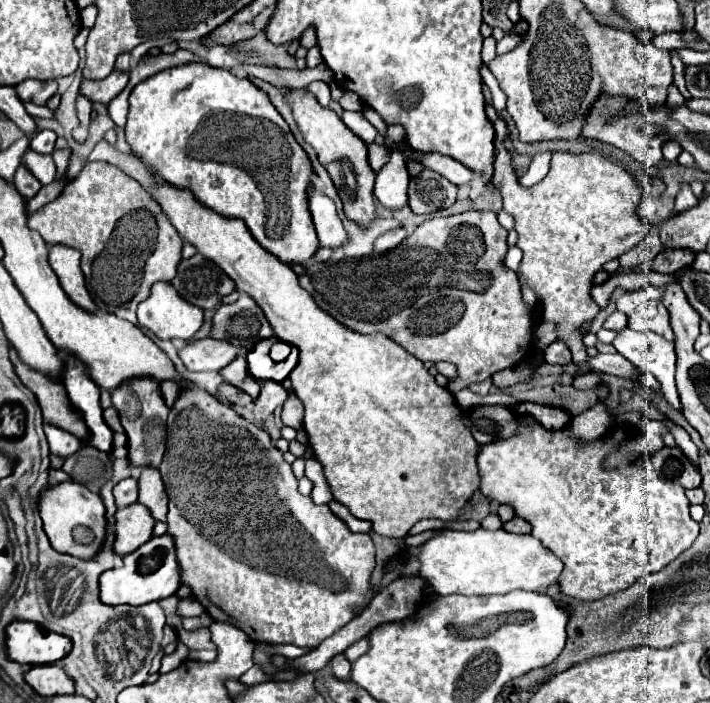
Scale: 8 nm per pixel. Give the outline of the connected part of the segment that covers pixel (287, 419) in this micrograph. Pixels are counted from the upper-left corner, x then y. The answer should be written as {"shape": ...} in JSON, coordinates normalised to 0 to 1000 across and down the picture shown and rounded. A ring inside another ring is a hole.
{"shape":[[[408,560],[406,569],[400,572],[397,600],[411,609],[425,609],[425,589],[428,589],[428,578],[425,578],[423,566],[417,560]]]}

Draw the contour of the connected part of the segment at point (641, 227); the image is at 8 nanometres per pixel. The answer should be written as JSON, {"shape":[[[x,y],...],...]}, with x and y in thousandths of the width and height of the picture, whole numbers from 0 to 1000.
{"shape":[[[704,211],[699,219],[693,259],[710,282],[710,299],[724,307],[724,327],[730,330],[730,353],[738,358],[738,367],[727,387],[732,395],[732,407],[735,410],[744,407],[755,415],[755,424],[763,438],[763,455],[786,461],[783,464],[786,484],[792,484],[800,492],[808,518],[814,521],[811,535],[820,535],[828,529],[828,509],[831,509],[820,486],[823,481],[820,461],[834,458],[845,444],[845,435],[831,421],[831,413],[837,407],[834,395],[839,393],[839,387],[848,384],[854,373],[882,361],[885,356],[899,350],[899,344],[913,333],[913,321],[896,302],[899,287],[907,279],[907,267],[887,245],[882,245],[876,236],[870,236],[868,230],[842,216],[823,216],[823,219],[783,216],[777,222],[777,236],[769,253],[761,256],[755,265],[738,267],[727,256],[727,245],[718,233],[718,219],[713,211]]]}

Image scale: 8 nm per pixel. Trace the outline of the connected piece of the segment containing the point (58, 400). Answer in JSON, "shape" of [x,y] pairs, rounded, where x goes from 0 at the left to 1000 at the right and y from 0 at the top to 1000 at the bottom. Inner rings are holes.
{"shape":[[[14,495],[14,512],[23,521],[23,532],[28,535],[28,541],[51,560],[59,580],[62,600],[96,612],[113,626],[124,626],[127,615],[121,609],[121,600],[115,600],[118,597],[115,589],[99,575],[93,555],[87,555],[87,546],[70,541],[56,529],[48,529],[45,523],[37,523],[37,518],[28,515],[23,498],[17,495]]]}

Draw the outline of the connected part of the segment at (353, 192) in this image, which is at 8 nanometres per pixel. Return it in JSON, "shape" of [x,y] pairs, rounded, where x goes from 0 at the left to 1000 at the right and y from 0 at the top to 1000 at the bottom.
{"shape":[[[397,125],[397,134],[400,134],[400,142],[406,145],[406,151],[411,154],[414,171],[417,171],[428,199],[445,213],[451,233],[462,242],[462,248],[482,282],[487,310],[515,321],[515,316],[521,316],[530,307],[527,304],[527,279],[524,279],[530,245],[518,233],[515,205],[510,202],[510,196],[496,191],[496,185],[482,174],[482,168],[470,156],[451,151],[439,131],[434,131],[428,125],[425,128]]]}

